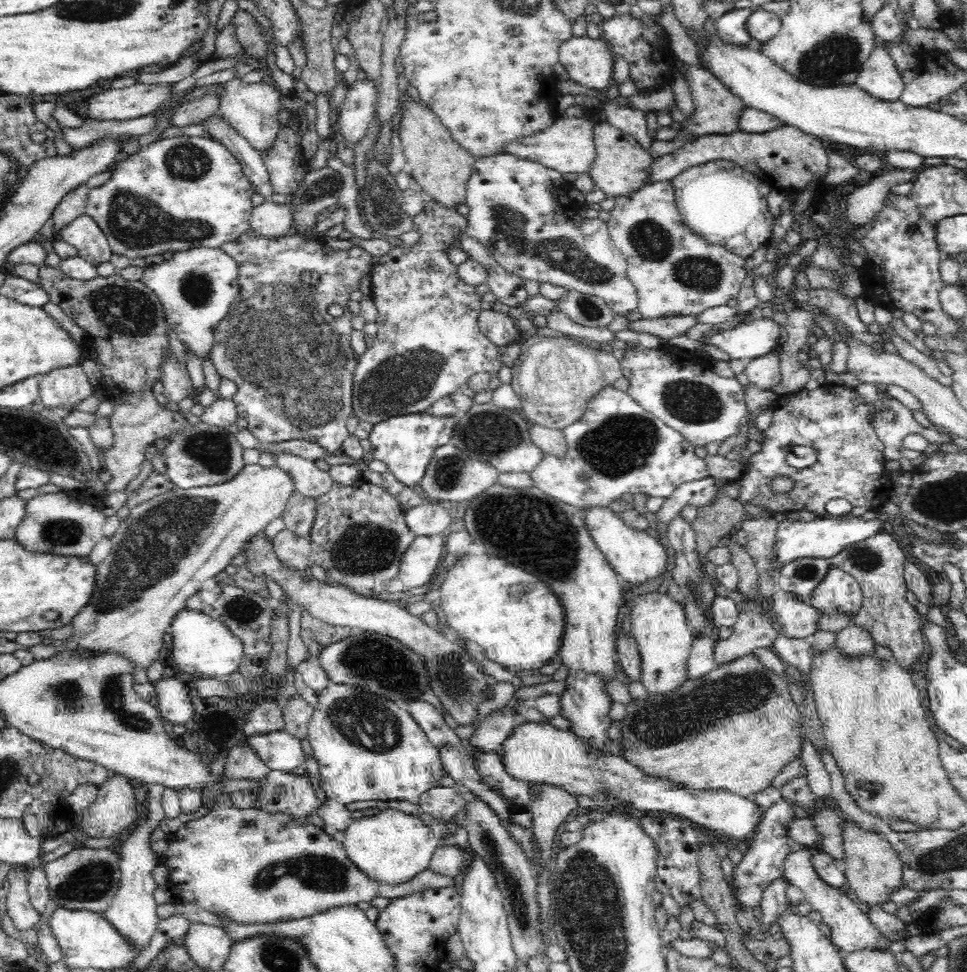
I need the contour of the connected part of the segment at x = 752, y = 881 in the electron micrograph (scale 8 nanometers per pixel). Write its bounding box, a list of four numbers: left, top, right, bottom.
[731,798,798,910]

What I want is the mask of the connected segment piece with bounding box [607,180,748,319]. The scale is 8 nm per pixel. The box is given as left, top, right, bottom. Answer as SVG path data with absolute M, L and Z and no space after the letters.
M669 180L648 183L640 190L614 197L607 221L611 240L626 259L628 279L637 289L637 311L646 319L698 316L704 310L725 306L730 299L738 297L747 277L746 259L731 253L724 245L710 243L702 235L694 234L682 220L675 200L675 190Z

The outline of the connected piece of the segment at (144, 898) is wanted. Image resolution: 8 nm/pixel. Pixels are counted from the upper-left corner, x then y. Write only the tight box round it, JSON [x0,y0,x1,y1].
[101,785,165,950]

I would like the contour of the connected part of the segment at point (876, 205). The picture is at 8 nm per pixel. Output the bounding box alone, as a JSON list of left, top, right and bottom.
[845,169,914,228]

